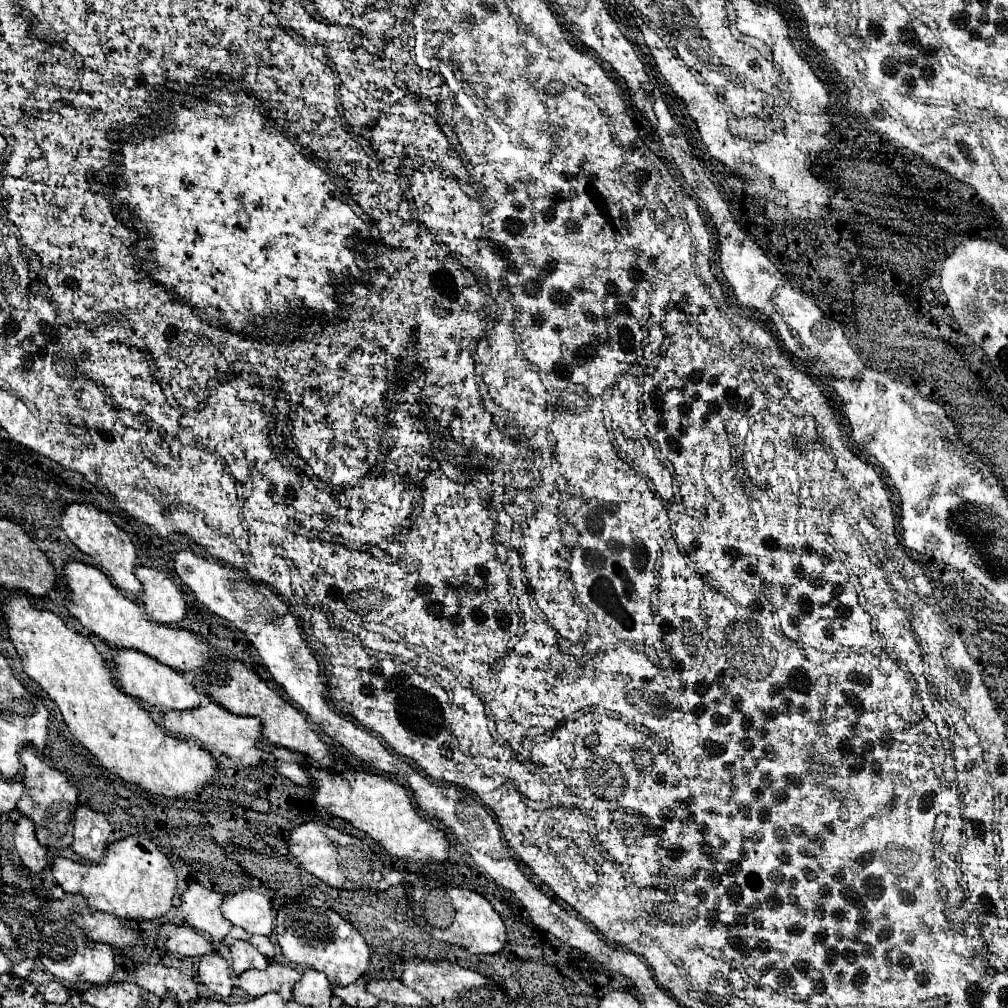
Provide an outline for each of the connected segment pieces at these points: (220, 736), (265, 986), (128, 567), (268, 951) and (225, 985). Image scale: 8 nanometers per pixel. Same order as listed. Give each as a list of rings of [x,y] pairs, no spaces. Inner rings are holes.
[[[217,704],[197,706],[191,710],[173,710],[171,712],[171,734],[193,738],[197,742],[203,742],[209,750],[219,750],[229,758],[237,758],[245,766],[255,766],[263,762],[263,750],[257,748],[257,742],[261,740],[261,724],[255,718],[241,718],[235,714],[229,714],[227,710],[219,708]]]
[[[269,964],[267,970],[247,970],[237,976],[237,986],[251,998],[259,998],[267,992],[277,992],[285,1000],[291,1000],[291,990],[301,979],[301,974],[283,964]]]
[[[75,502],[69,504],[63,514],[61,514],[61,528],[65,530],[65,534],[69,536],[69,540],[85,554],[89,554],[93,558],[93,562],[113,580],[113,584],[129,594],[139,596],[141,594],[141,586],[139,580],[133,574],[135,568],[135,560],[137,560],[137,552],[135,546],[131,544],[129,536],[117,528],[111,520],[109,514],[97,510],[93,504],[83,504],[83,502]]]
[[[249,936],[249,942],[263,954],[263,956],[267,956],[267,958],[273,958],[273,952],[275,952],[275,948],[273,948],[273,944],[271,944],[271,938],[269,936]]]
[[[219,954],[201,956],[199,980],[221,998],[227,998],[233,990],[233,978],[229,972],[229,964]]]

